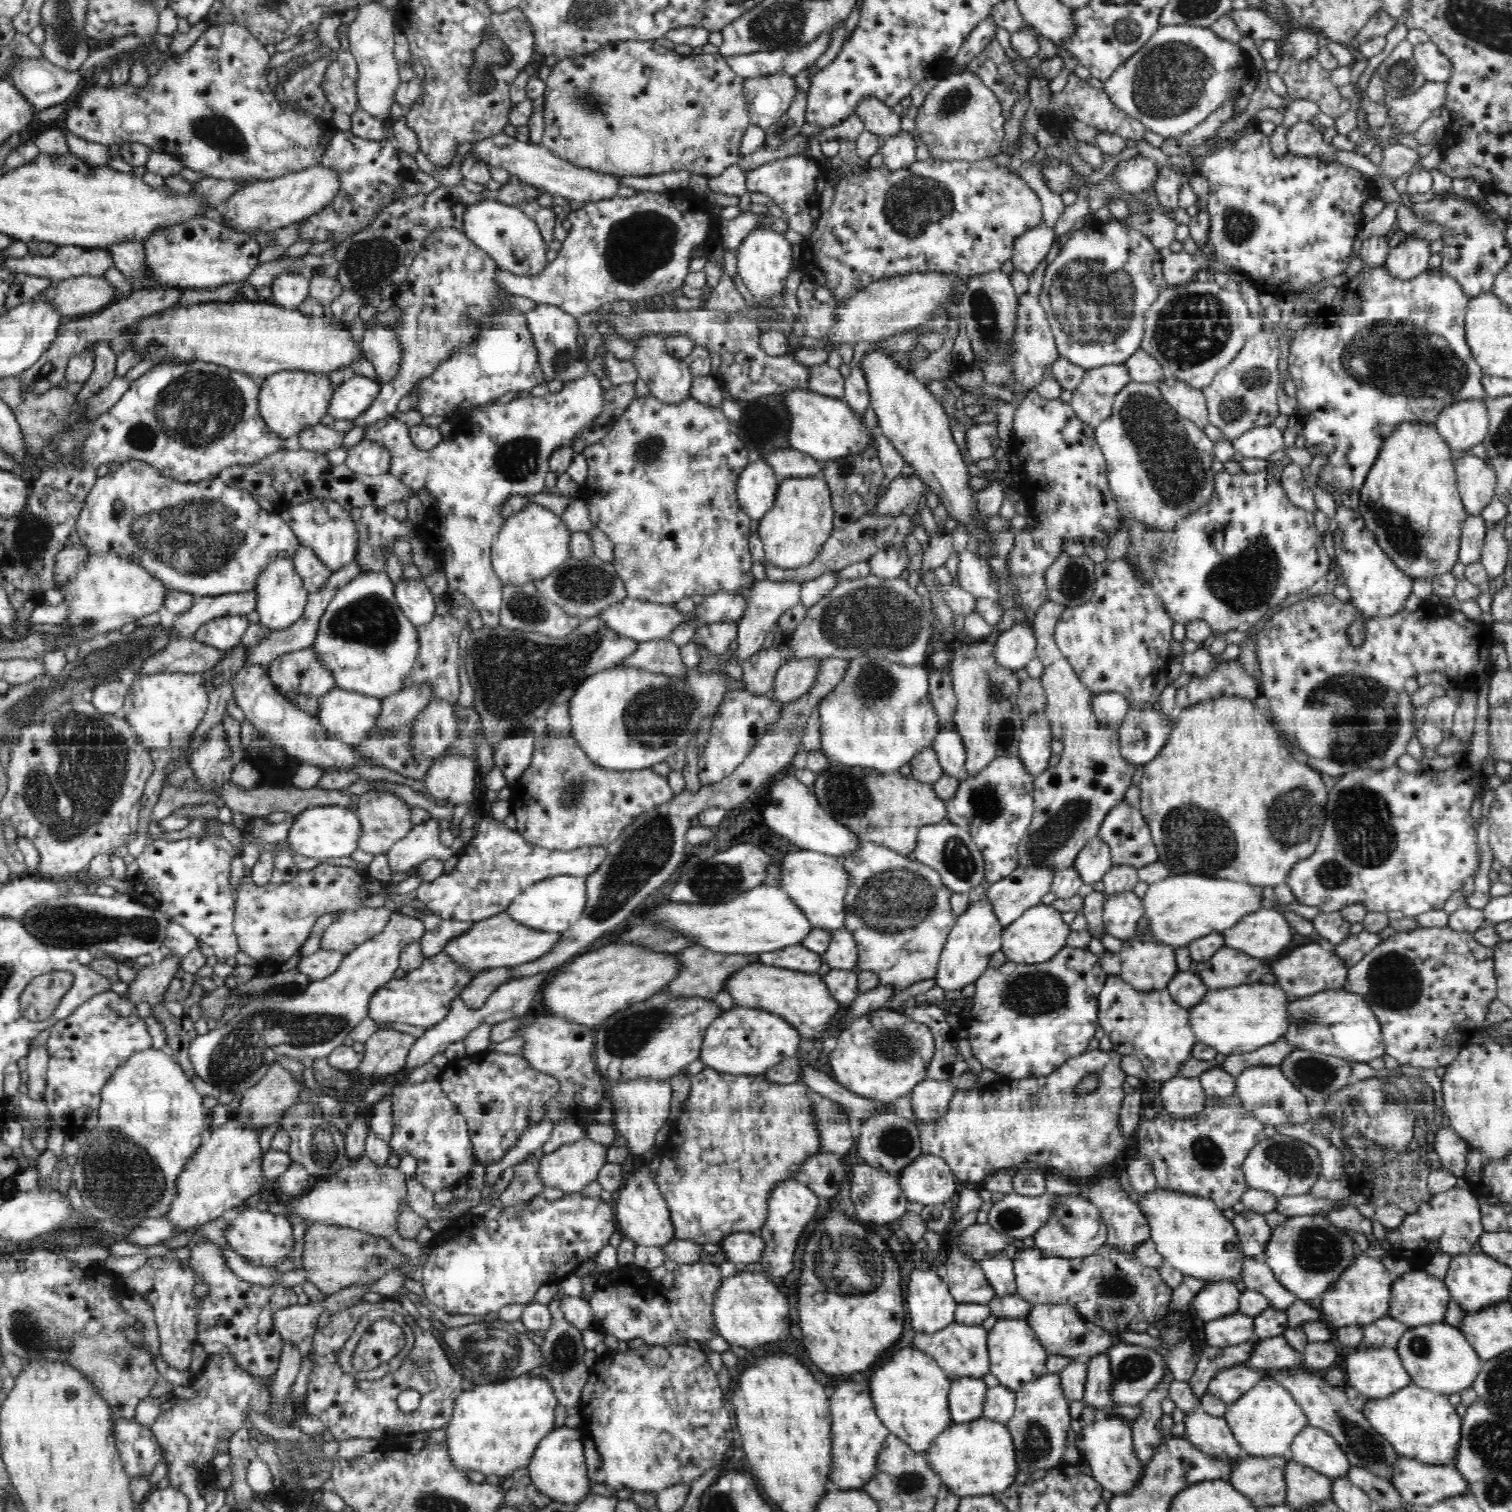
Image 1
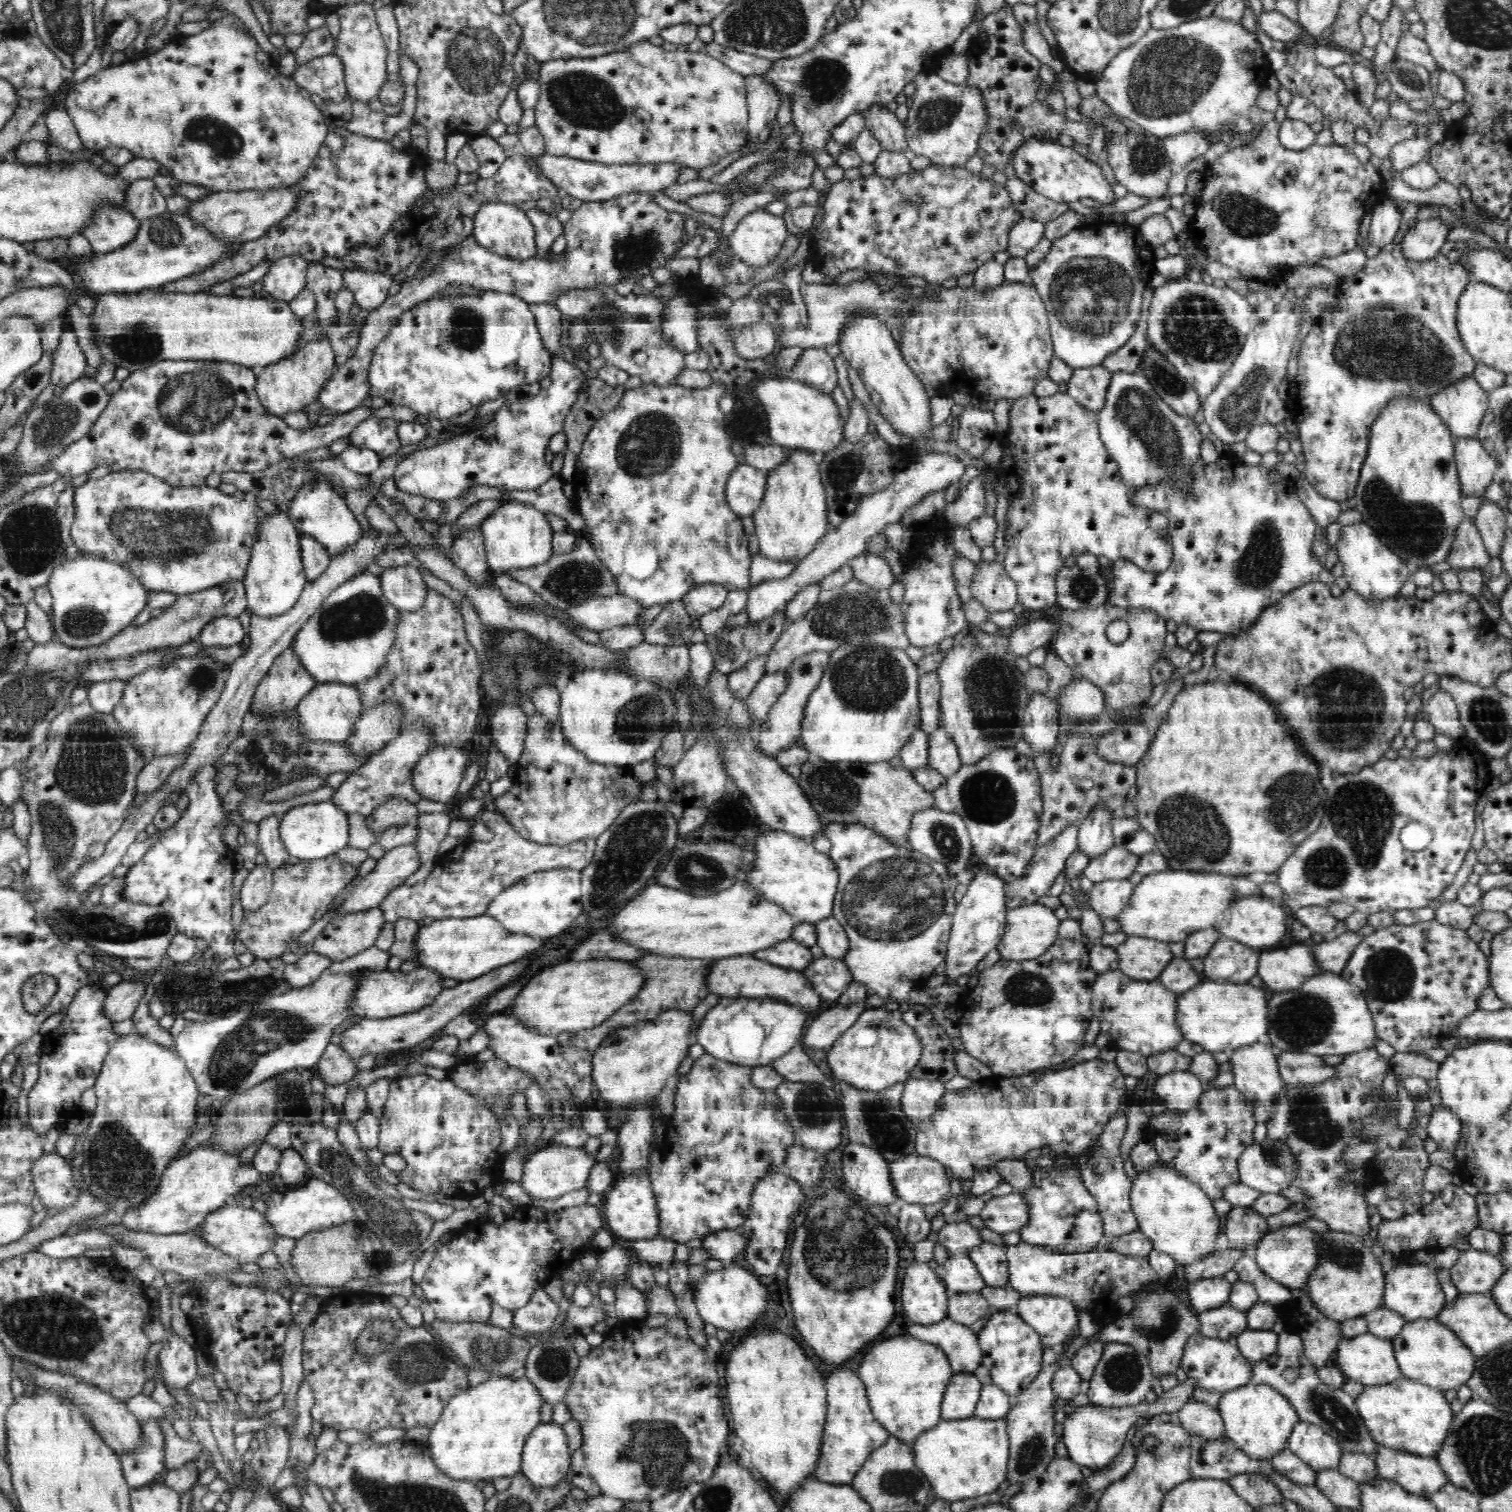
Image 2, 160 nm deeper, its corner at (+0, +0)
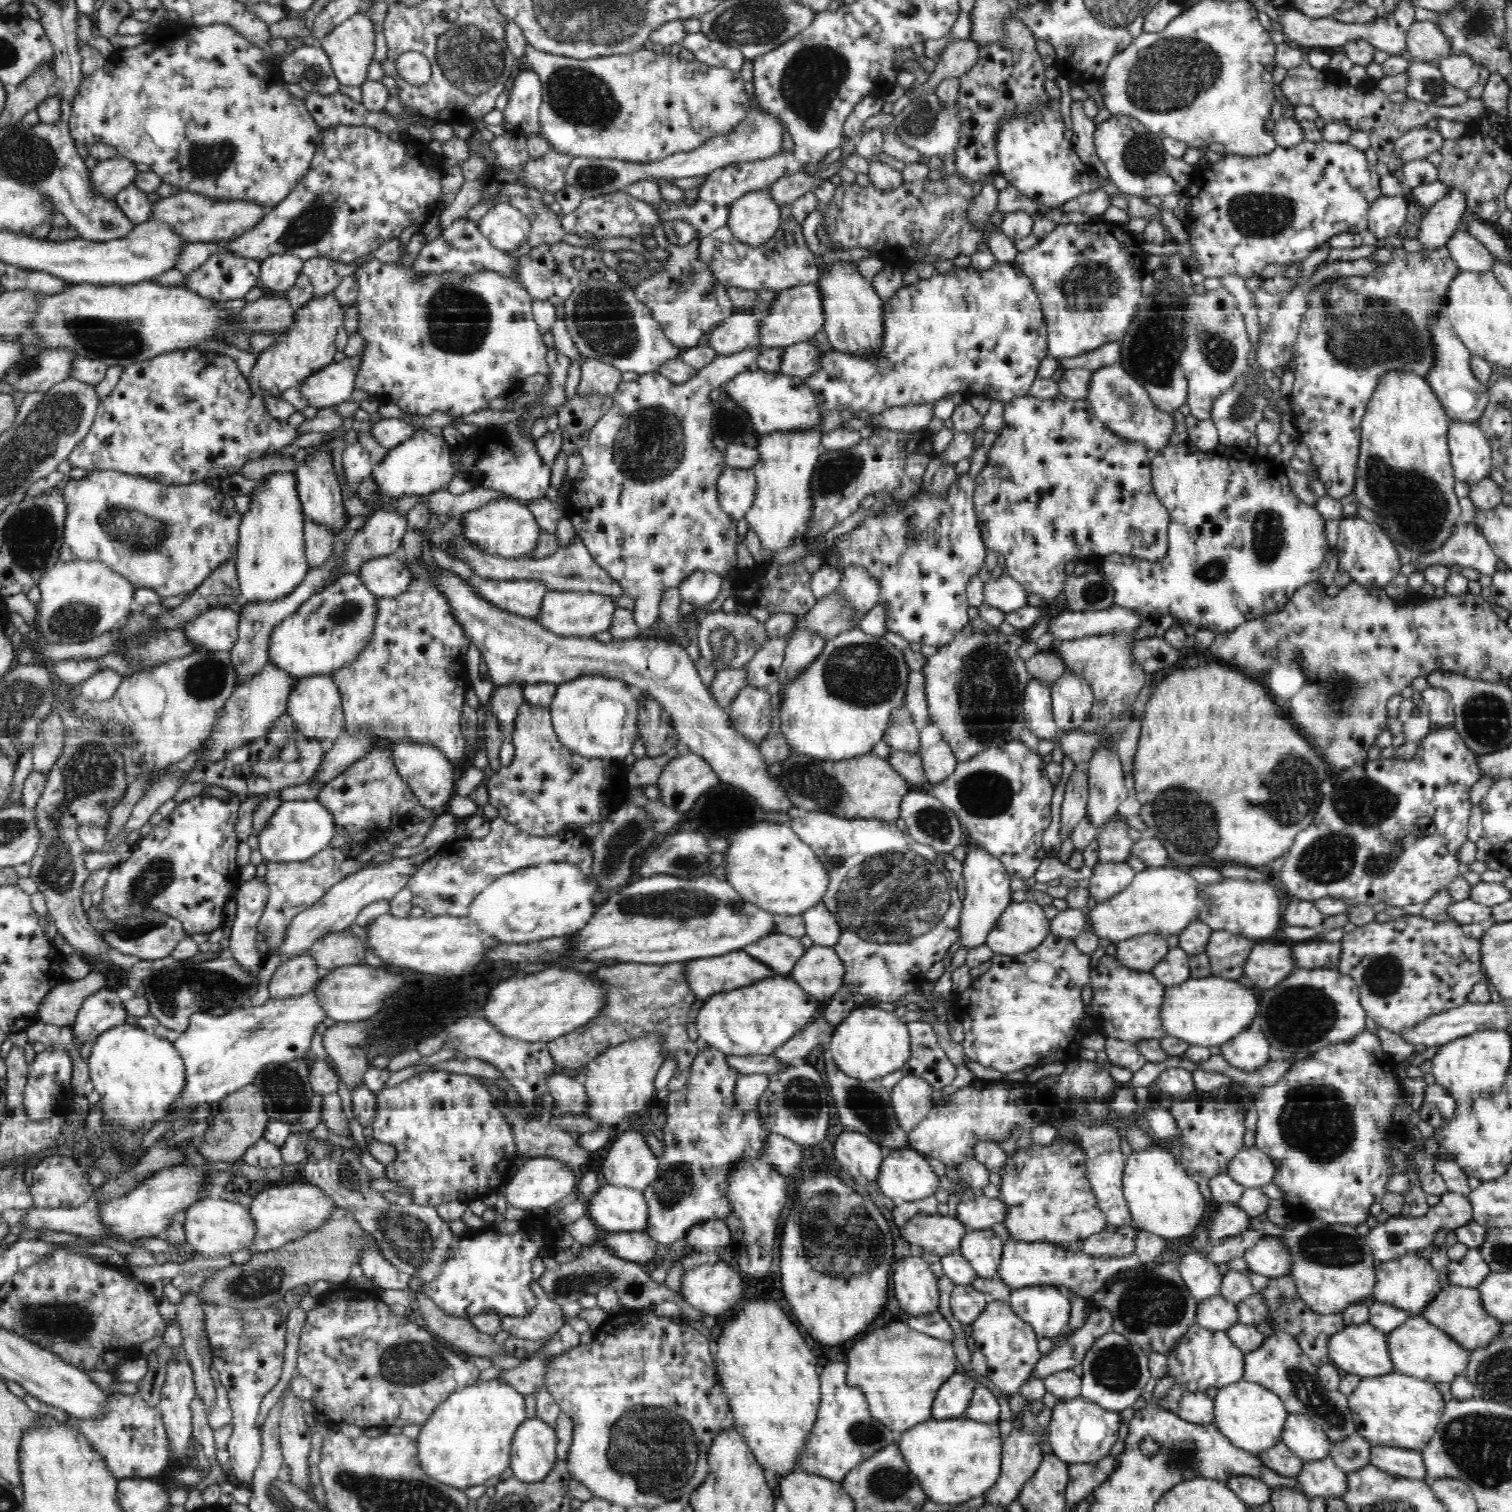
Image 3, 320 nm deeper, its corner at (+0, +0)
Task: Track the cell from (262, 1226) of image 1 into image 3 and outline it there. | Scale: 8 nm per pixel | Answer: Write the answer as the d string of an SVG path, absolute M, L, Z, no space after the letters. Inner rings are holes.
M209 1197L203 1202L196 1202L184 1215L185 1240L188 1245L206 1258L216 1258L230 1255L256 1242L259 1232L255 1218L251 1217L250 1210L246 1210L240 1203L221 1200L218 1197Z

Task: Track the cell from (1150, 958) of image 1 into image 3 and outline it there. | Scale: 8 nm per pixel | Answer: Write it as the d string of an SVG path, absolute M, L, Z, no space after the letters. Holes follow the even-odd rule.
M1138 935L1116 943L1117 959L1131 970L1152 971L1168 952L1170 946L1164 935Z

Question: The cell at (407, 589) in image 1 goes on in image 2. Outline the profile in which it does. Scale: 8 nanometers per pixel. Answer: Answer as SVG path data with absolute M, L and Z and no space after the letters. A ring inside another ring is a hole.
M417 565L391 566L379 570L383 595L400 611L423 607L427 586Z

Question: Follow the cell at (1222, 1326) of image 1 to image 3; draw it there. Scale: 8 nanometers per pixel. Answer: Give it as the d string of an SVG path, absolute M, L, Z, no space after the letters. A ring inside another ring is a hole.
M1214 1295L1212 1298L1200 1302L1197 1313L1197 1325L1209 1330L1227 1332L1240 1320L1237 1305L1222 1298L1221 1295Z

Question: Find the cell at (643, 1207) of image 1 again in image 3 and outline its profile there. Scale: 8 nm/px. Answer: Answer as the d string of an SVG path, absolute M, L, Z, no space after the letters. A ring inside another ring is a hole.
M606 1184L587 1200L590 1219L603 1231L632 1232L648 1228L648 1202L642 1191Z

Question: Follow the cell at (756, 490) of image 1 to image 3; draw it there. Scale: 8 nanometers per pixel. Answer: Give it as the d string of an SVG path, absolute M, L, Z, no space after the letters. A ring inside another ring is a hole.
M726 466L718 480L720 509L740 520L751 510L757 490L758 484L752 469Z

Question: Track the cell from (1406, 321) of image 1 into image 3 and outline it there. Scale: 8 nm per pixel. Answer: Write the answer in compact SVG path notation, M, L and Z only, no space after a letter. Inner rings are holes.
M1446 246L1436 249L1435 251L1421 251L1421 252L1396 252L1389 264L1382 265L1374 274L1370 276L1349 276L1340 277L1336 282L1326 284L1324 289L1317 289L1311 294L1311 306L1303 314L1302 326L1299 328L1298 339L1295 340L1294 350L1292 350L1292 357L1296 363L1294 368L1295 381L1293 382L1293 389L1288 396L1291 406L1291 413L1295 417L1295 422L1299 428L1299 440L1305 442L1310 452L1312 453L1310 469L1318 470L1319 472L1319 485L1320 491L1331 498L1342 499L1347 494L1350 494L1355 487L1357 462L1359 459L1359 446L1360 446L1360 433L1362 428L1363 416L1367 412L1367 404L1371 400L1372 393L1380 380L1380 377L1390 370L1404 370L1405 372L1412 372L1418 374L1423 378L1427 378L1431 374L1435 363L1437 362L1437 355L1435 347L1432 342L1429 327L1429 316L1440 314L1446 303L1448 294L1448 286L1454 276L1462 272L1456 262L1452 261L1450 253Z

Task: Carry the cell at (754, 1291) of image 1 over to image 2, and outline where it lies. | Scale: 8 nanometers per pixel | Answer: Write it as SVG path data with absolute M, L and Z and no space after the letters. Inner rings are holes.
M730 1264L723 1269L715 1270L708 1280L704 1280L704 1288L700 1288L700 1308L698 1313L704 1322L718 1326L718 1329L730 1332L750 1330L760 1316L766 1312L768 1292L760 1284L760 1278L746 1271L746 1269Z

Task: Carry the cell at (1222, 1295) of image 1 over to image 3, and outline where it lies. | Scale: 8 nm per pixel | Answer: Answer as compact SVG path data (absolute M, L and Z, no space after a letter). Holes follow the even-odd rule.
M1202 1251L1186 1253L1178 1262L1180 1274L1196 1301L1204 1302L1221 1294L1223 1274L1206 1260Z

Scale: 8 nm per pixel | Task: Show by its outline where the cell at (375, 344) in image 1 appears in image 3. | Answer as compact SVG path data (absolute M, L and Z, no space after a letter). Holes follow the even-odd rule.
M376 259L360 266L354 273L358 283L358 296L356 303L358 308L353 311L358 317L358 333L366 341L365 349L361 358L361 370L358 378L355 380L355 388L364 390L374 396L381 403L394 403L404 412L413 415L429 415L434 411L442 411L453 417L461 417L465 414L472 414L490 408L490 402L497 399L500 394L511 392L515 386L520 385L524 379L535 375L550 375L550 366L547 364L548 348L543 341L543 333L534 320L532 312L533 298L519 284L512 283L502 275L484 271L471 278L464 278L460 275L436 275L428 278L415 278L412 275L413 266L406 268L404 264L383 264Z

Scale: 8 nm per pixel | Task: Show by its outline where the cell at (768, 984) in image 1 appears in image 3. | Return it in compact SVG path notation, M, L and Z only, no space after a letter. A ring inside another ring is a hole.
M744 950L728 952L727 955L715 955L708 958L708 960L690 960L686 964L688 985L691 986L691 990L697 998L702 1000L720 992L730 992L744 987L751 987L762 980L776 978L778 974L775 969L751 957Z

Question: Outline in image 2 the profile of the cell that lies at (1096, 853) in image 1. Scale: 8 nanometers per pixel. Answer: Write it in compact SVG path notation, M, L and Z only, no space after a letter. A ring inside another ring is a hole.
M1098 808L1080 824L1078 828L1078 848L1089 857L1088 859L1102 856L1108 848L1115 845L1112 827L1109 824L1113 814L1113 811Z

